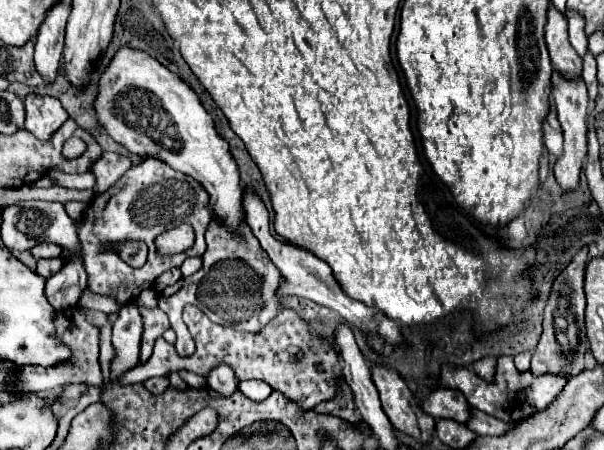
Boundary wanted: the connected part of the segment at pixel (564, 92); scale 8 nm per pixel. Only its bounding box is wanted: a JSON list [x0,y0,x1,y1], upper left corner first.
[553,73,587,191]

